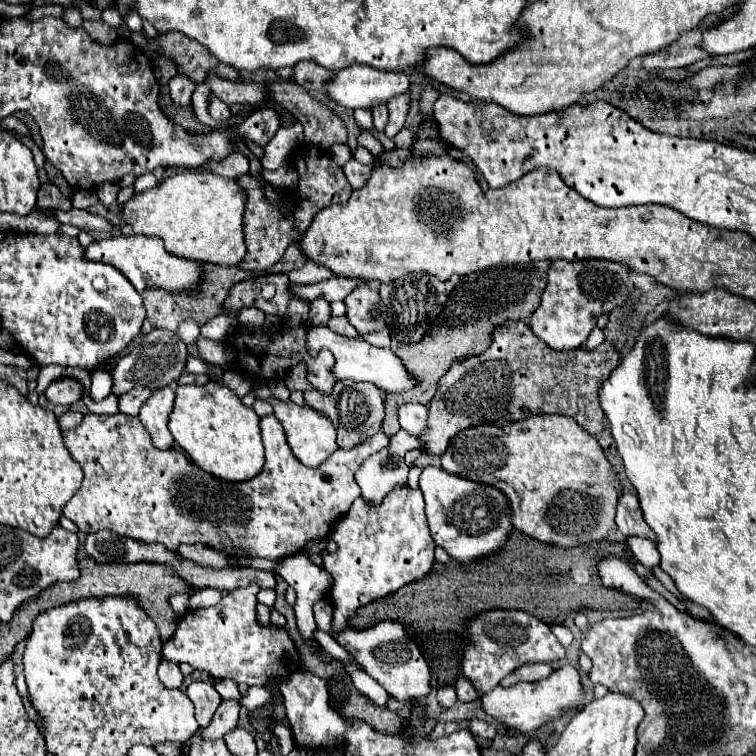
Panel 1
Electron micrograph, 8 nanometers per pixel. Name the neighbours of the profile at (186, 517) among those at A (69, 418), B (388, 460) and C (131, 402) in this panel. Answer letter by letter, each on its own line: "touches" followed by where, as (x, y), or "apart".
A: touches (74, 428)
B: touches (362, 465)
C: touches (128, 414)

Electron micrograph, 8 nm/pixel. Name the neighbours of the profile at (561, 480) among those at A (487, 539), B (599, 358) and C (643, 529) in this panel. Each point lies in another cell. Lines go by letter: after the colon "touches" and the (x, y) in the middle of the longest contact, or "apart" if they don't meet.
A: touches (488, 484)
B: touches (520, 421)
C: touches (615, 509)

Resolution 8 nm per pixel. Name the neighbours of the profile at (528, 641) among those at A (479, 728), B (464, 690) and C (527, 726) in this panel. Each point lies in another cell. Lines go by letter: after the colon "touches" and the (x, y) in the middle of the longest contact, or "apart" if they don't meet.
A: apart
B: touches (472, 684)
C: touches (491, 689)

